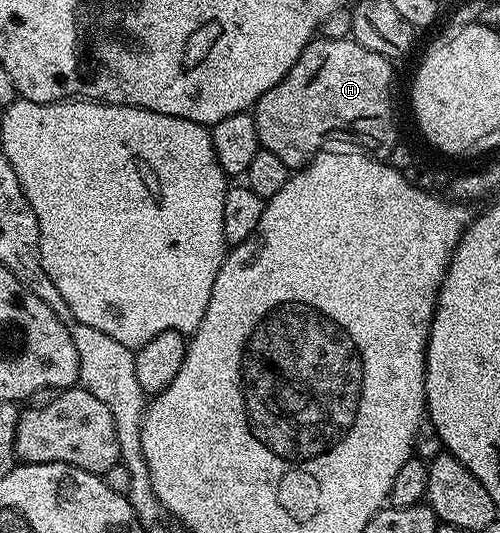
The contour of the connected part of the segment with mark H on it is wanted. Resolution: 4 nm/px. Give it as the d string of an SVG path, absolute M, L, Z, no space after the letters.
M316 36L305 51L301 51L297 63L289 67L287 74L255 102L253 116L260 146L273 151L273 155L277 155L289 171L298 171L311 162L316 153L324 148L323 140L330 133L348 133L356 137L368 154L389 155L400 140L395 130L395 113L391 110L391 65L388 58L361 47L351 37L329 39Z

